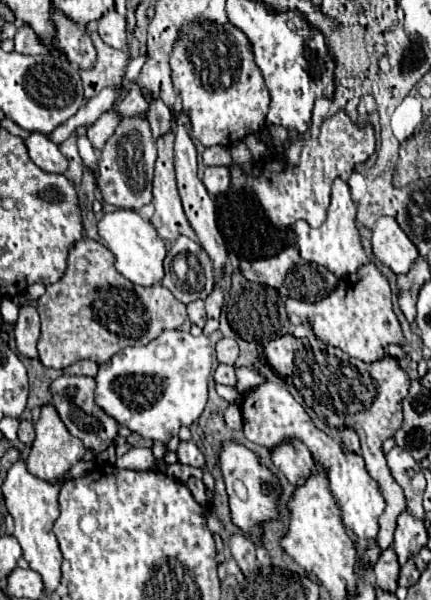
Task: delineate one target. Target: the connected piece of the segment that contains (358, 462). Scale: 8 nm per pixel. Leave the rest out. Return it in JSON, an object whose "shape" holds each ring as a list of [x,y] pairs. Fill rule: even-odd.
{"shape":[[[265,381],[261,387],[253,389],[243,397],[241,403],[243,411],[243,431],[249,441],[263,445],[267,449],[273,449],[283,441],[283,437],[299,437],[311,451],[315,459],[319,459],[329,469],[329,489],[339,501],[343,509],[343,523],[359,537],[359,539],[375,539],[379,533],[379,517],[385,509],[385,499],[381,495],[381,489],[375,479],[367,473],[365,461],[361,455],[353,451],[343,451],[339,443],[335,443],[329,435],[319,431],[309,415],[305,413],[305,407],[299,405],[293,395],[287,391],[283,383],[271,383]]]}

